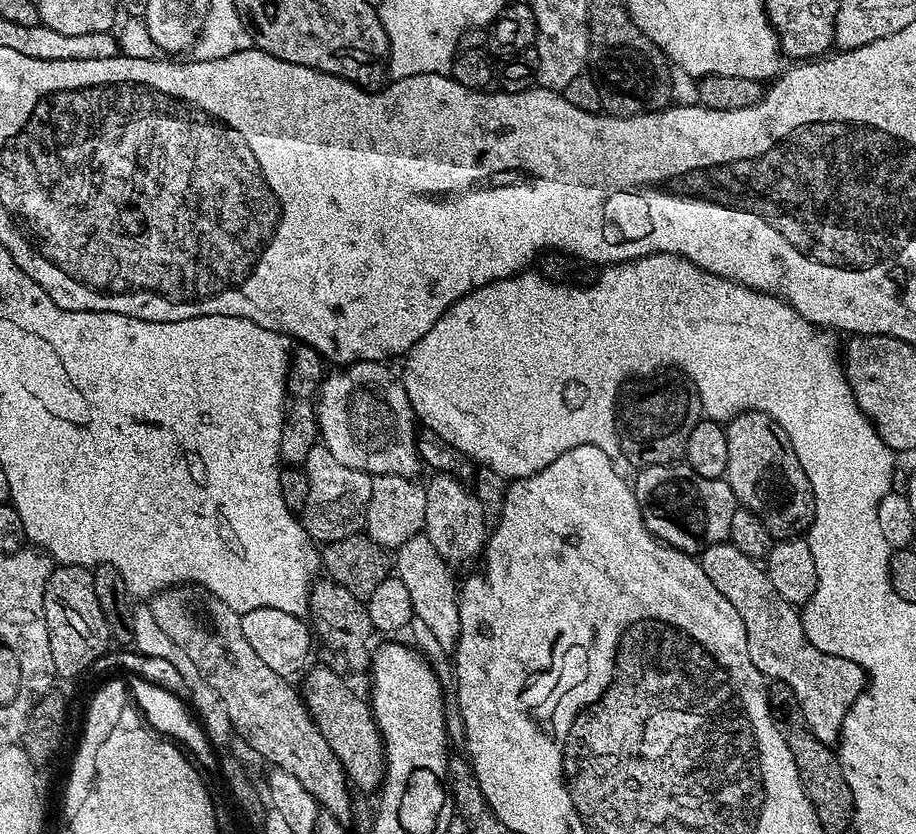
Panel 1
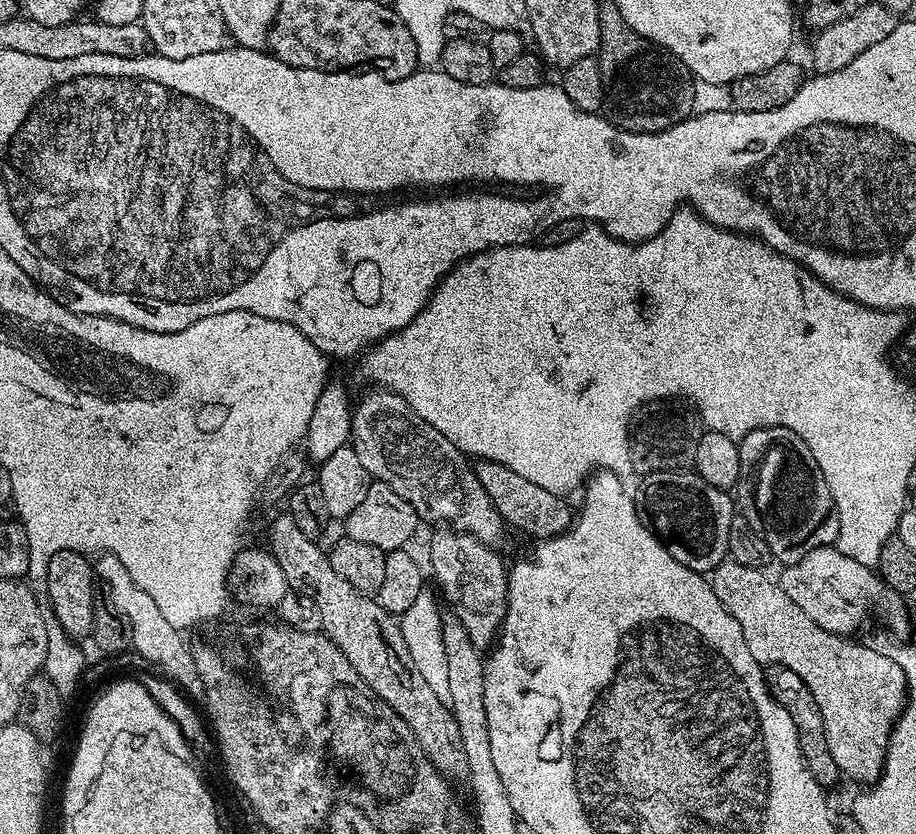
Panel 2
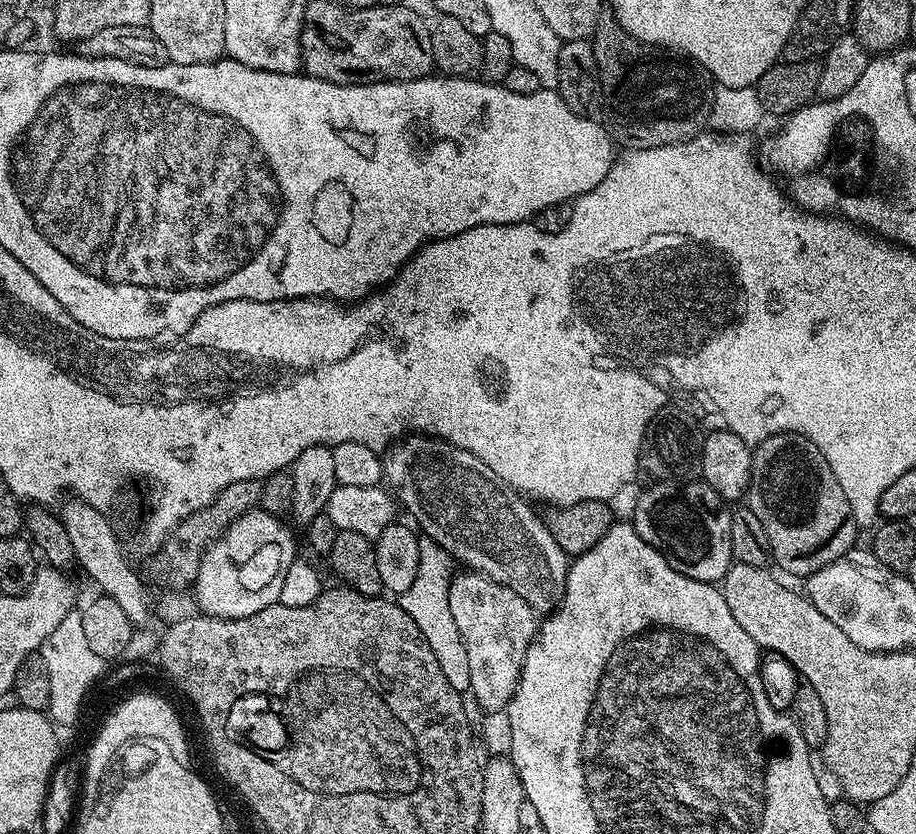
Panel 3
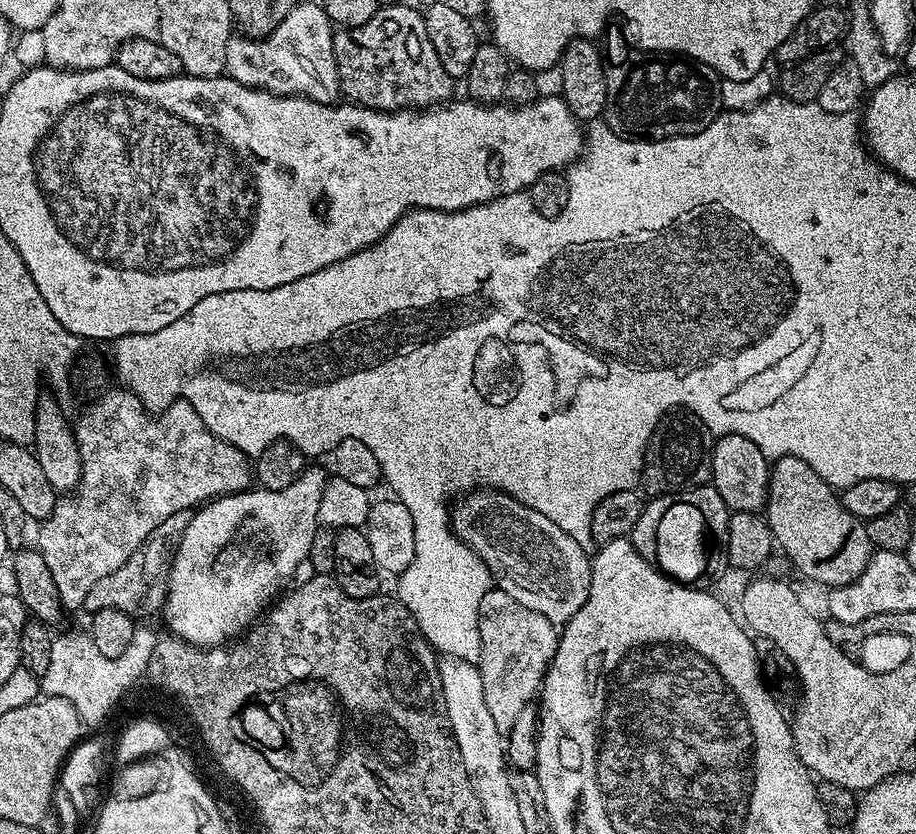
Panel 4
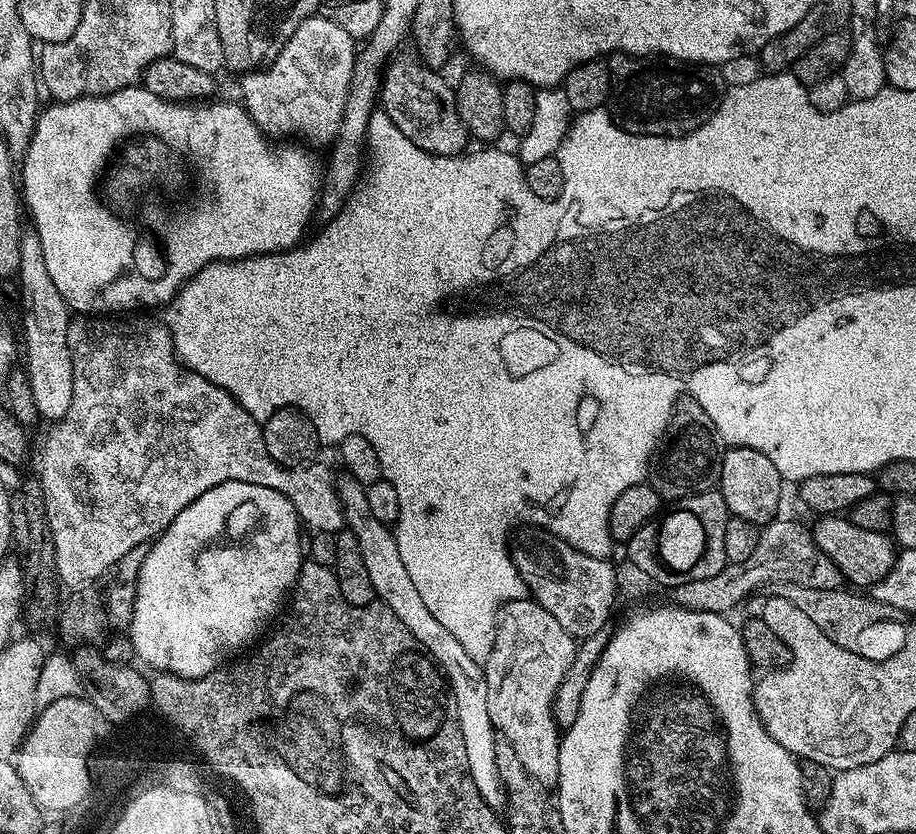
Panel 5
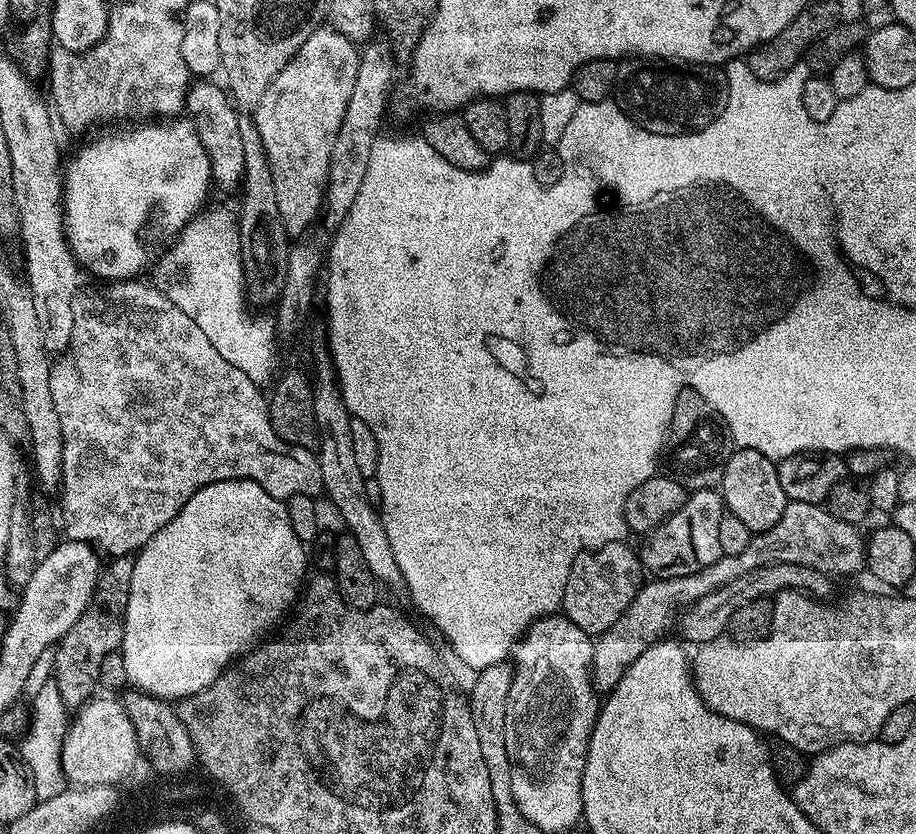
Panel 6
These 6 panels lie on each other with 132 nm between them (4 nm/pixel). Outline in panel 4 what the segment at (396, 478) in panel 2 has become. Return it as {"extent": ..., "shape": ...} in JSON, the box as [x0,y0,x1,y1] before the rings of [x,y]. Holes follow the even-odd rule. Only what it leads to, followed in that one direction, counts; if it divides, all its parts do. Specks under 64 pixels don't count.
{"extent":[450,487,592,626],"shape":[[[477,487],[461,495],[455,504],[450,512],[450,527],[467,548],[474,550],[478,558],[486,562],[495,587],[510,594],[514,602],[522,602],[526,610],[542,614],[542,618],[557,626],[567,624],[570,618],[574,618],[574,614],[578,614],[578,610],[582,610],[590,594],[592,561],[585,548],[578,546],[578,542],[574,542],[574,538],[566,534],[566,530],[554,526],[554,522],[550,522],[546,514],[538,514],[538,510],[518,502],[509,492],[500,492],[496,488]]]}

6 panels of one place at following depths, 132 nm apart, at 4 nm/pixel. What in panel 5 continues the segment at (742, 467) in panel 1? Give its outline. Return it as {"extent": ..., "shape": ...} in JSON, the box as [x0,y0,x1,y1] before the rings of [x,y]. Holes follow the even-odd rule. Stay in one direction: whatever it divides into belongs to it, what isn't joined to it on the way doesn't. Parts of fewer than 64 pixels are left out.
{"extent":[810,514,898,589],"shape":[[[844,514],[820,516],[817,521],[810,528],[814,542],[831,558],[843,579],[853,584],[849,584],[853,589],[871,589],[873,584],[882,582],[882,578],[889,574],[896,562],[898,548],[888,532],[862,530],[862,526],[854,526],[854,522]]]}

